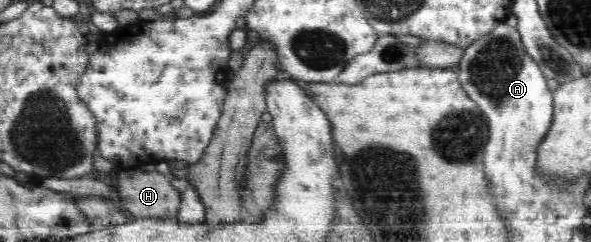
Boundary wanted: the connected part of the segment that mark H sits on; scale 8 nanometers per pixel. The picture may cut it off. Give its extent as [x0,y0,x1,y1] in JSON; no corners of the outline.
[114,171,181,219]

